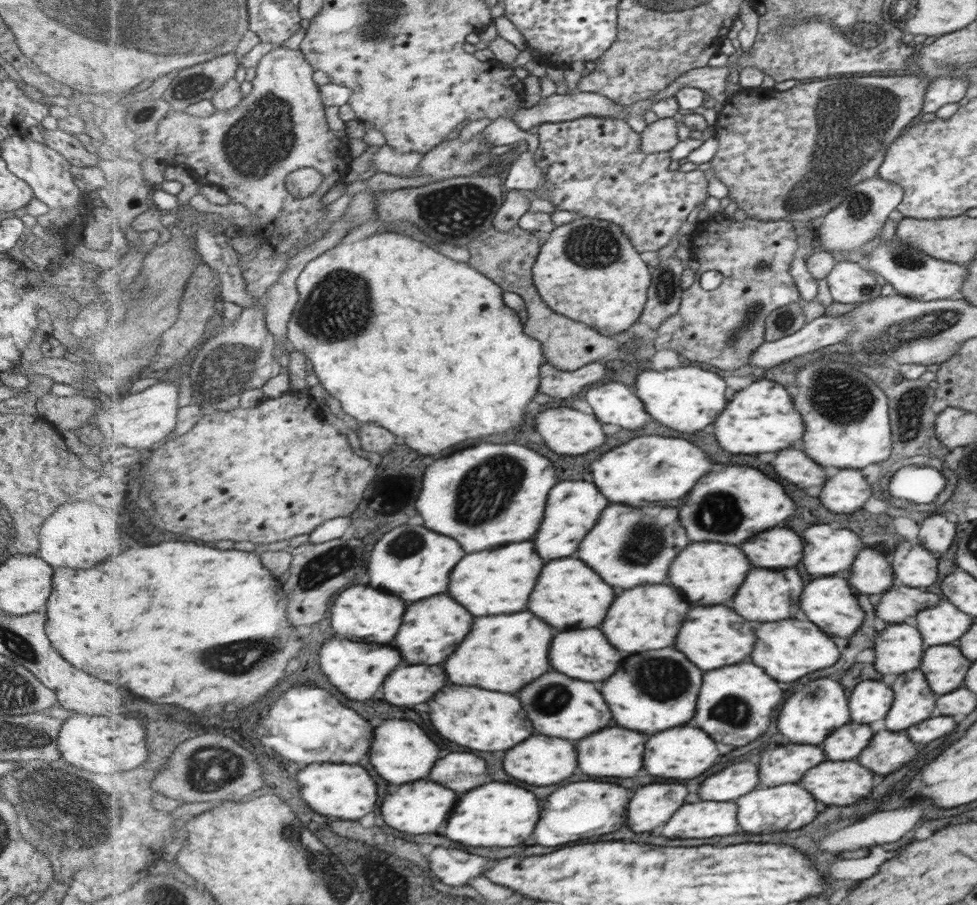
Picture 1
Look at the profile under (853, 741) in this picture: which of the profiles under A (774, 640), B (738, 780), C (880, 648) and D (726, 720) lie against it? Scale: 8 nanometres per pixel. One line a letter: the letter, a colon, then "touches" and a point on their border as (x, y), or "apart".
A: apart
B: apart
C: apart
D: apart

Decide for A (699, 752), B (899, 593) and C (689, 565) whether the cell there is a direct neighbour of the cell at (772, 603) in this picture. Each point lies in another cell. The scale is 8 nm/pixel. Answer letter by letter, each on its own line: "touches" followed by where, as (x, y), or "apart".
A: apart
B: apart
C: touches (743, 583)

